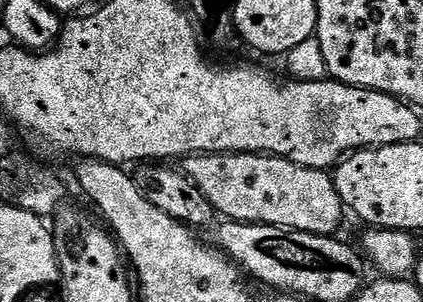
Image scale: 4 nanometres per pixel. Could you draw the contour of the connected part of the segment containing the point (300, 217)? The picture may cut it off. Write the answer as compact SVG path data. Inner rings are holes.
M204 153L202 156L187 157L182 170L203 192L213 209L225 219L252 224L278 225L319 236L339 233L340 223L346 217L346 209L336 189L335 179L327 171L318 168L298 168L287 157L261 156L260 153Z

